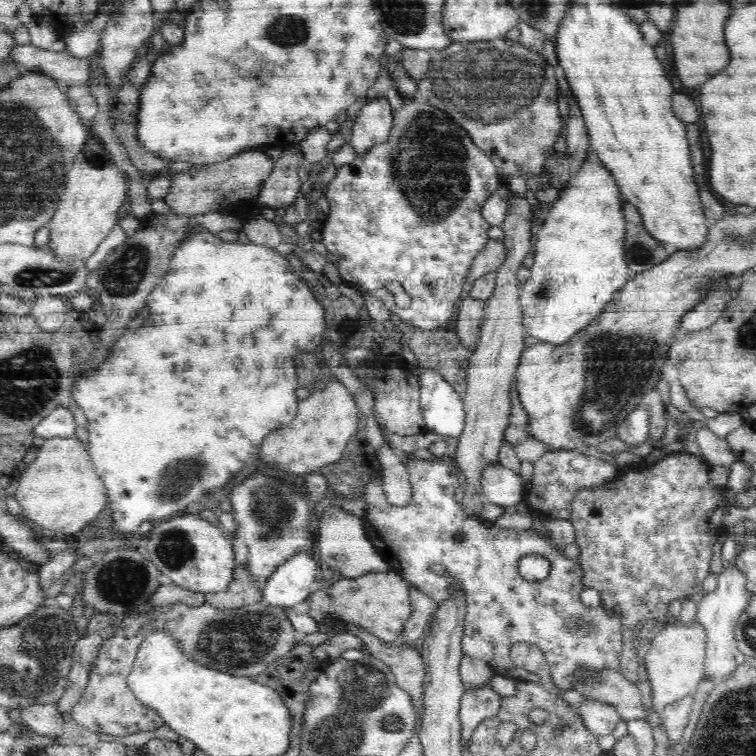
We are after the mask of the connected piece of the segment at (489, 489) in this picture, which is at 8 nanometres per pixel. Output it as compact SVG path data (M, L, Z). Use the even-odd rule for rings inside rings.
M486 466L480 484L485 500L507 510L522 501L525 483L516 472L501 466Z

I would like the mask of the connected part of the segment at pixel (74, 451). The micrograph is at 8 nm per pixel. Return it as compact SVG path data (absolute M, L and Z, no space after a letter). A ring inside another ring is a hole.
M78 437L45 439L38 449L38 456L32 464L17 474L17 488L11 497L16 498L22 508L21 518L25 518L34 529L43 531L54 537L74 538L78 530L82 530L88 522L97 518L106 508L108 497L104 481L96 473L86 445Z

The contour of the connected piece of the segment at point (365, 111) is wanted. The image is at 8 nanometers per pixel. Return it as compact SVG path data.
M386 96L368 99L368 102L359 110L355 118L351 131L352 136L347 139L351 146L353 146L355 154L357 156L362 156L362 154L366 154L372 146L386 142L393 128L393 120L393 110Z

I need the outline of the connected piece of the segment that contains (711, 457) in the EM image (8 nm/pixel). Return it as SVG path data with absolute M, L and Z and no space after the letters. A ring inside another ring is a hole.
M700 426L696 430L695 441L706 460L712 465L730 468L738 460L736 454L729 449L727 441L706 426Z

